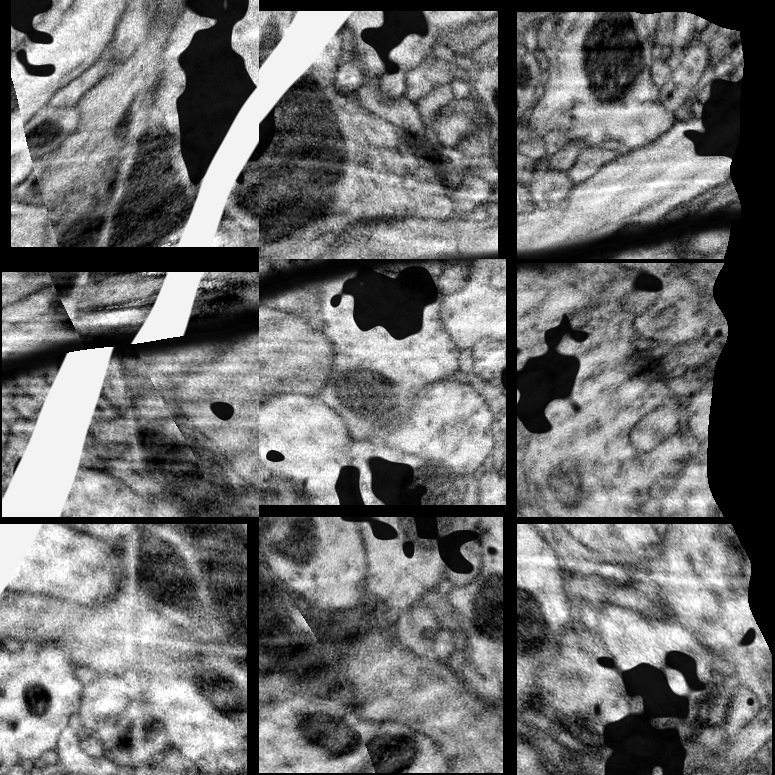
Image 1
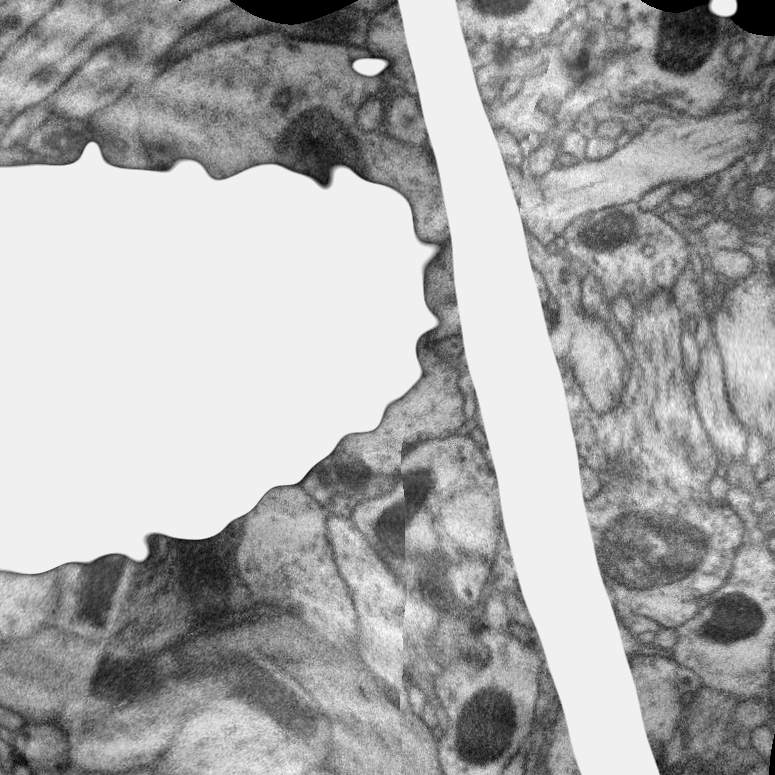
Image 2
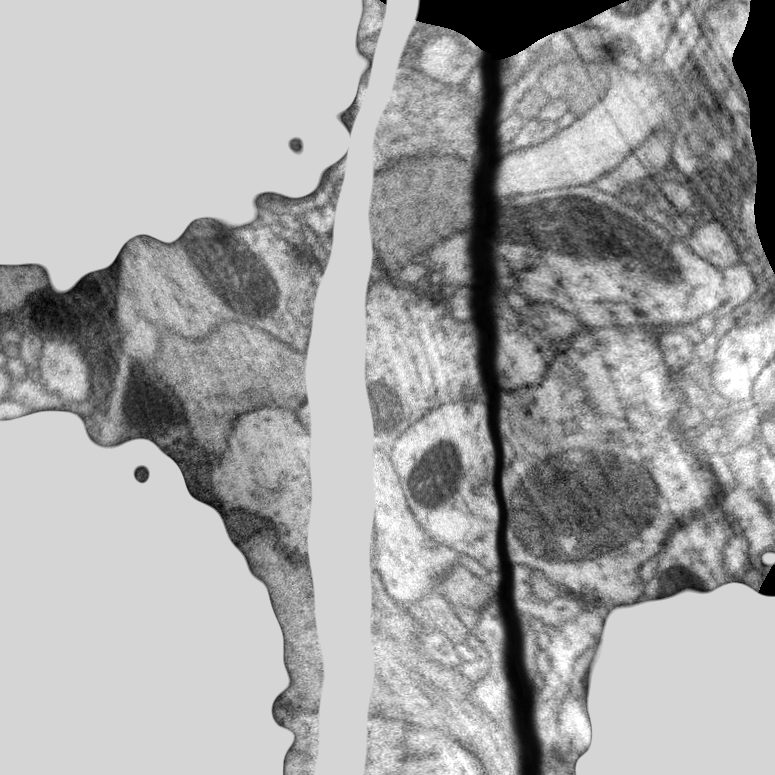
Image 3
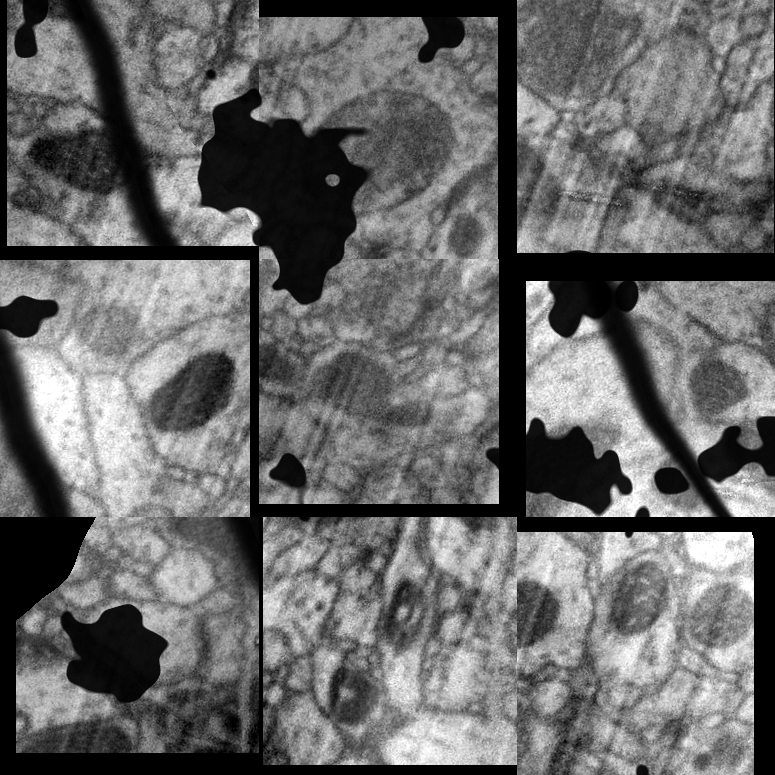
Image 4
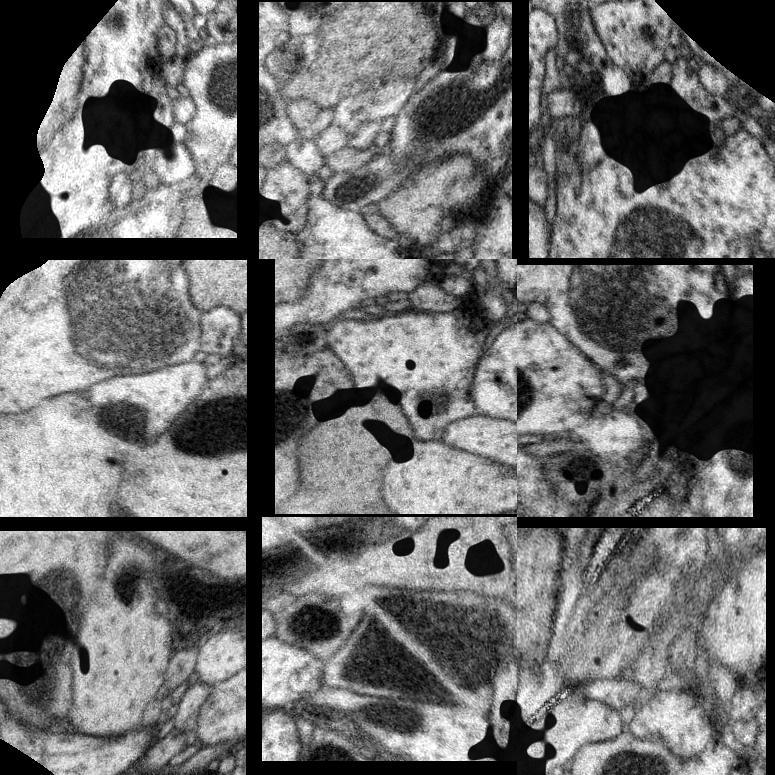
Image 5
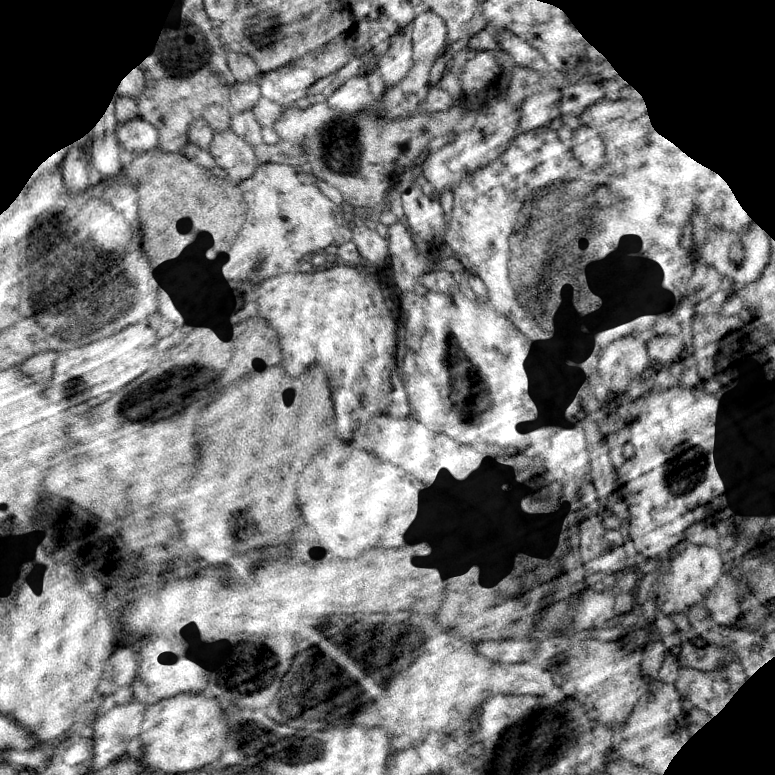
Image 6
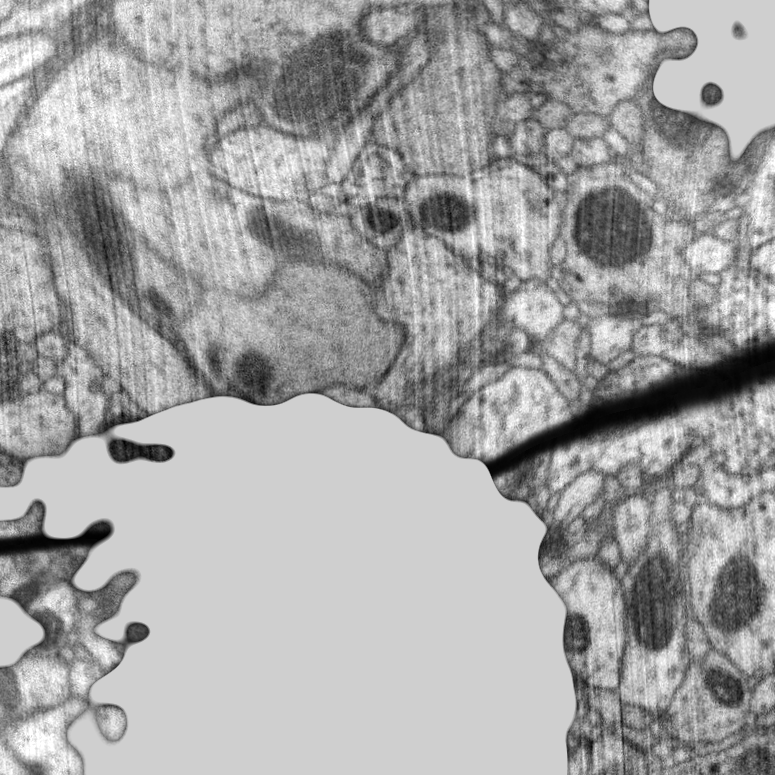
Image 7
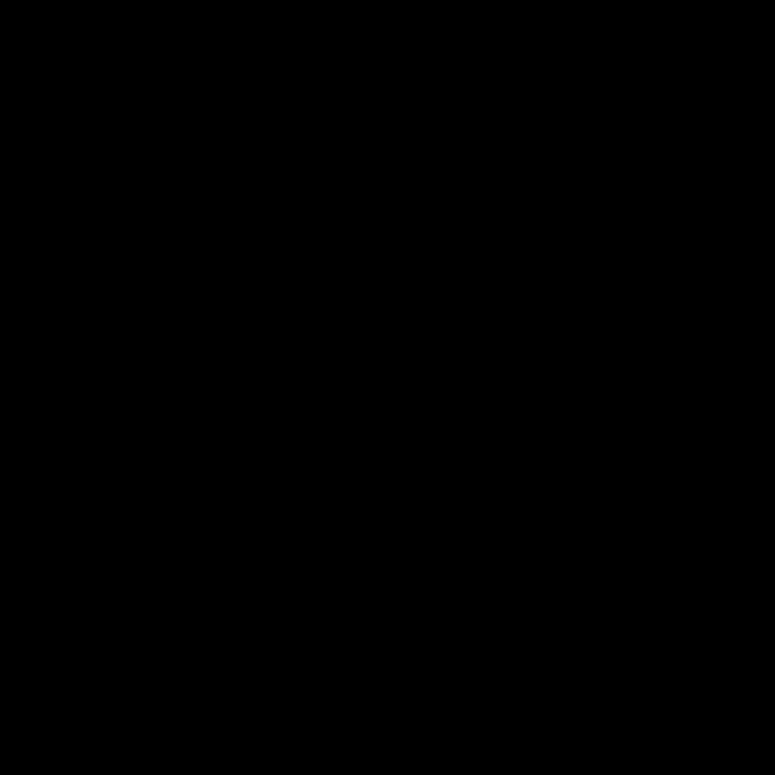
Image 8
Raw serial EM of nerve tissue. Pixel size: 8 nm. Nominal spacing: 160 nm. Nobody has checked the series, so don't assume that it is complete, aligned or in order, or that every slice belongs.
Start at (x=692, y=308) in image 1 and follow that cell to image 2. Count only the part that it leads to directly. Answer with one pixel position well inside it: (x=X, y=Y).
(x=713, y=402)

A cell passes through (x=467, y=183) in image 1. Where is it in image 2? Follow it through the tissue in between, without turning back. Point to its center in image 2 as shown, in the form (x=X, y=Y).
(x=539, y=163)

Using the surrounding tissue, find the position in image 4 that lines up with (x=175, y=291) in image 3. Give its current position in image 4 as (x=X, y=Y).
(x=740, y=509)

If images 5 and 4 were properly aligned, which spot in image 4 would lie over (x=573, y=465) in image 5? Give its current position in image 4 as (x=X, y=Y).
(x=142, y=504)

